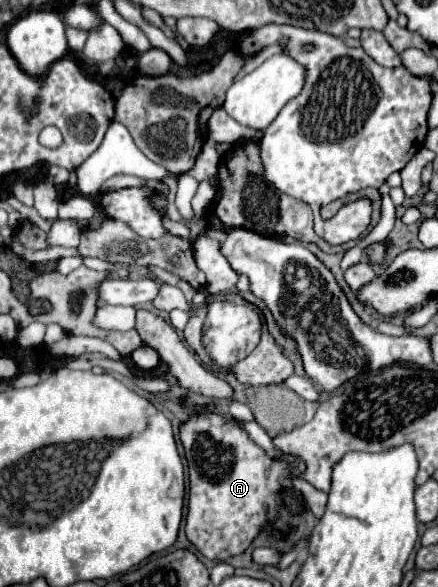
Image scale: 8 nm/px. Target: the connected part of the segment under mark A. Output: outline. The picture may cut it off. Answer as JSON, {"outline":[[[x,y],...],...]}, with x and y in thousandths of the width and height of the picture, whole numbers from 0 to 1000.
{"outline":[[[484,702],[438,709],[425,722],[416,722],[411,746],[425,767],[429,814],[434,814],[425,913],[470,951],[511,957],[525,947],[553,944],[594,906],[594,896],[612,889],[612,882],[630,882],[630,865],[644,859],[639,848],[644,828],[635,818],[680,811],[680,804],[644,784],[621,784],[598,763],[589,763],[566,746],[566,739],[539,719],[521,719]]]}

